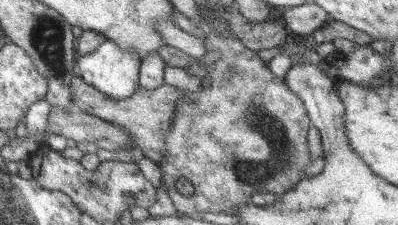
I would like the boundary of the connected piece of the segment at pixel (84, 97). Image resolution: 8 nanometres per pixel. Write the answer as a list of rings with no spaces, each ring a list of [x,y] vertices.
[[[78,75],[72,76],[70,90],[74,107],[128,130],[128,134],[132,134],[132,138],[135,139],[136,146],[144,152],[144,157],[160,164],[160,161],[167,156],[169,152],[167,133],[172,130],[177,108],[179,108],[180,101],[186,97],[186,91],[164,83],[154,89],[139,87],[138,92],[132,94],[131,97],[116,100],[108,97],[103,91],[96,90],[96,87],[84,82],[84,79]]]

